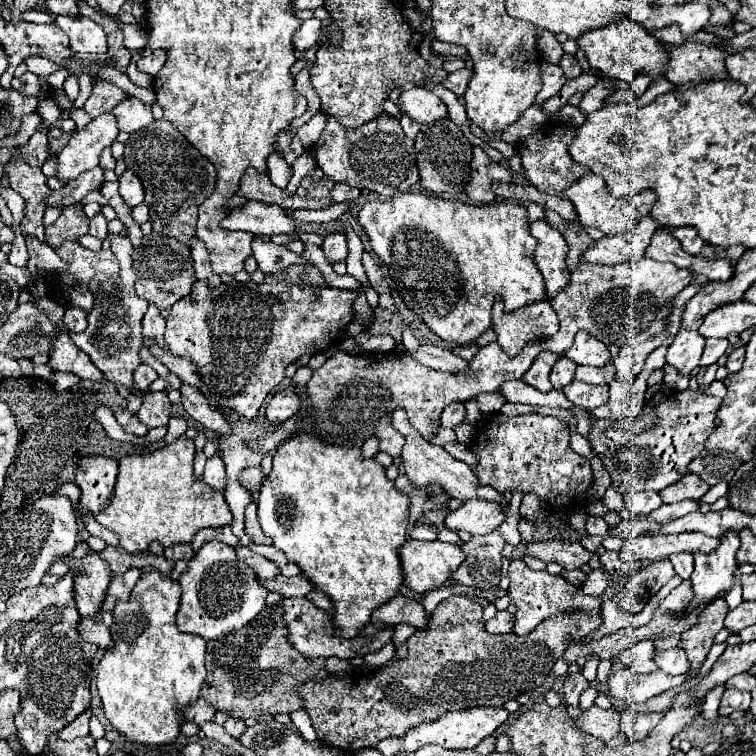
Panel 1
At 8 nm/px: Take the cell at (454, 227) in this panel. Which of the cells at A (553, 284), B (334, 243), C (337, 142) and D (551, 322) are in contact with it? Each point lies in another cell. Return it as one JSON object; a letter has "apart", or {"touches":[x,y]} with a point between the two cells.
{"A":{"touches":[536,263]},"B":"apart","C":{"touches":[395,196]},"D":{"touches":[511,310]}}

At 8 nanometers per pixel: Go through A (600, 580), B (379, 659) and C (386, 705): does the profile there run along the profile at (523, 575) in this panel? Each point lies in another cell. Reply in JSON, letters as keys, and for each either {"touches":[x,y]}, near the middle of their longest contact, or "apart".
{"A":{"touches":[588,593]},"B":"apart","C":{"touches":[552,617]}}

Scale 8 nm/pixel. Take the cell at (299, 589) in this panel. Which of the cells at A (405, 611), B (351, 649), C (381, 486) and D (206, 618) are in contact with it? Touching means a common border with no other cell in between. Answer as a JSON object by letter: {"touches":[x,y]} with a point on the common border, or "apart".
{"A":"apart","B":{"touches":[294,596]},"C":{"touches":[309,580]},"D":{"touches":[265,586]}}

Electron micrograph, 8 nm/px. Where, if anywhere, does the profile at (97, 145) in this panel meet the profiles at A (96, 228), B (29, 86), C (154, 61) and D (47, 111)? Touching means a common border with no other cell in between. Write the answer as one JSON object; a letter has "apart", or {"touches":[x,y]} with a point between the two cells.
{"A":"apart","B":"apart","C":"apart","D":"apart"}

